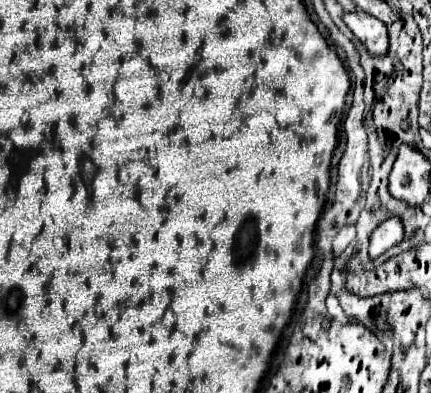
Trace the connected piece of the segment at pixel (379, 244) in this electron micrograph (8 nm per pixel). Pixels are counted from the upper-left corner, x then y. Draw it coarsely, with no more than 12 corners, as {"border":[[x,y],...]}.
{"border":[[399,217],[383,221],[371,233],[369,259],[403,241]]}

